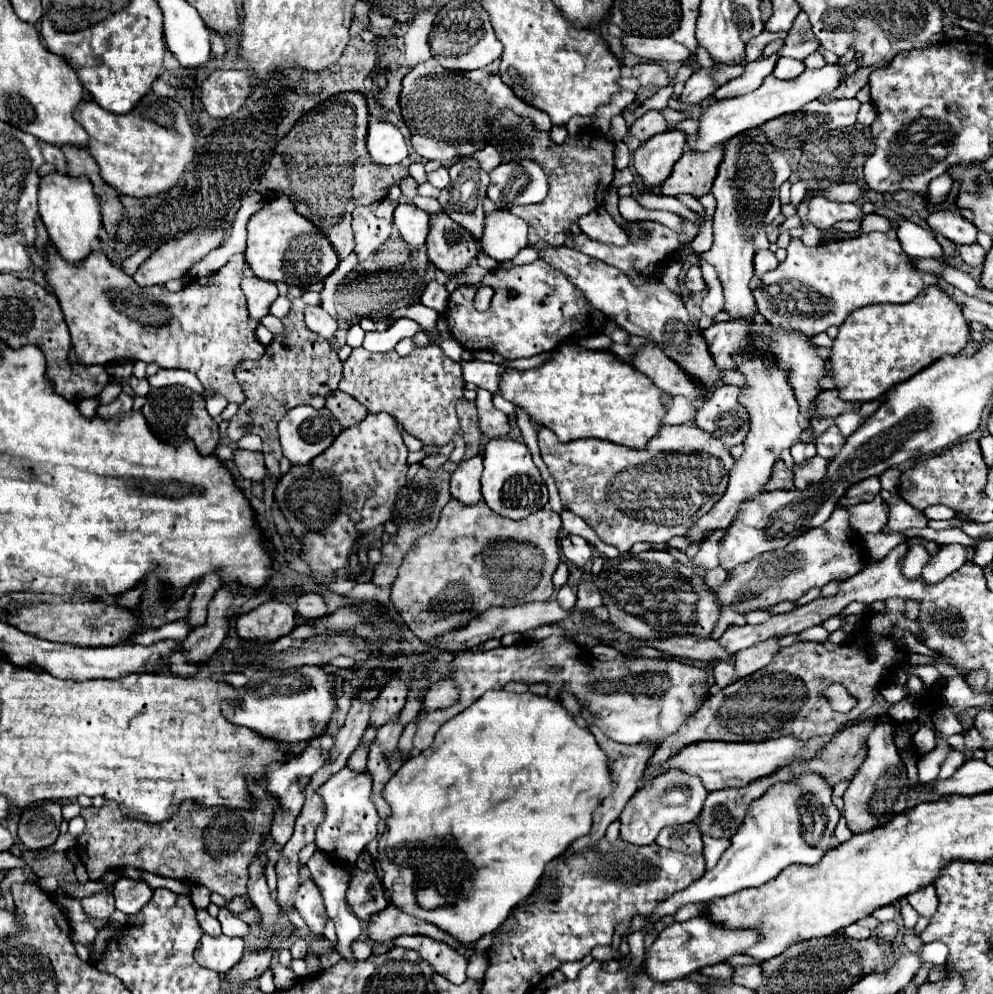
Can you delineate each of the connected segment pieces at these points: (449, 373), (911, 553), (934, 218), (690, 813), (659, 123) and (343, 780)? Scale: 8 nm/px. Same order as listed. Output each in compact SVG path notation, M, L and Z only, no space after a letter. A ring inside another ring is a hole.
M431 343L421 349L413 349L407 357L399 357L395 351L387 353L371 353L363 347L353 349L347 361L343 361L343 379L339 383L339 389L353 395L359 403L365 403L365 407L371 413L389 413L393 415L413 437L423 441L425 445L445 445L449 441L455 443L455 449L451 453L451 461L461 461L465 453L465 443L461 439L457 415L455 415L455 403L463 397L463 385L465 379L461 375L461 365L449 359L437 343Z
M909 545L907 557L901 563L901 569L907 577L919 577L921 569L925 567L925 561L929 561L929 553L923 545Z
M937 211L927 215L925 221L935 233L941 233L943 237L951 239L957 245L977 241L977 227L971 221L963 219L957 211Z
M677 769L657 775L655 779L651 779L651 783L647 783L639 791L635 791L633 799L629 799L629 803L625 805L625 809L619 817L621 839L625 839L629 843L637 843L637 845L649 845L655 841L655 837L659 835L659 831L663 827L695 821L697 815L701 813L705 797L707 797L707 789L703 787L701 779L697 779L695 775L677 771Z
M651 109L647 111L643 117L639 117L633 125L631 125L631 133L635 139L639 141L647 141L651 139L653 135L659 135L659 133L665 133L669 129L667 121L663 119L663 115L657 111L657 109Z
M345 767L335 773L325 785L321 785L317 793L325 801L325 819L315 833L317 849L329 855L333 863L343 863L341 867L353 867L365 845L377 835L379 815L375 805L371 803L371 775L355 773Z

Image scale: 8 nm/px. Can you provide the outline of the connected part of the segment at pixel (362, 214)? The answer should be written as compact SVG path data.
M385 197L369 207L357 207L353 211L353 233L357 241L355 253L359 261L365 261L391 237L395 207L397 201Z

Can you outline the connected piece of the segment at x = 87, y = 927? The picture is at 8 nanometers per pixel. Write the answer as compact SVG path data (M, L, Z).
M79 923L79 925L75 925L73 931L71 931L71 939L73 939L75 943L83 943L83 945L93 943L95 935L97 935L97 929L95 929L91 923Z

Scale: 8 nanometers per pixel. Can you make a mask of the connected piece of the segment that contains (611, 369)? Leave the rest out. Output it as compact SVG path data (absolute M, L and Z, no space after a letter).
M575 343L559 345L559 349L551 355L551 359L537 369L531 371L505 369L499 381L499 391L515 407L527 411L527 415L533 421L537 421L541 427L551 429L563 443L595 437L595 439L605 439L617 445L639 449L645 447L649 439L659 431L661 419L665 415L665 407L661 403L663 393L659 387L653 385L653 381L647 375L643 375L631 363L621 361L609 351L591 351Z

